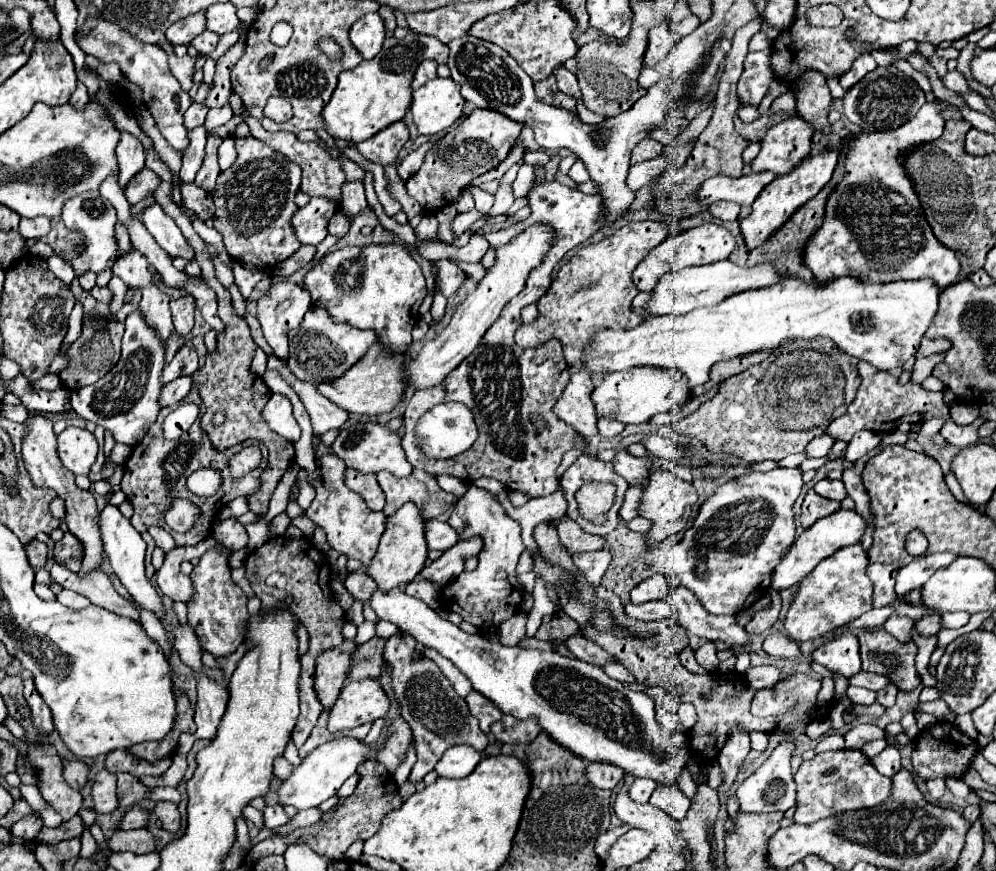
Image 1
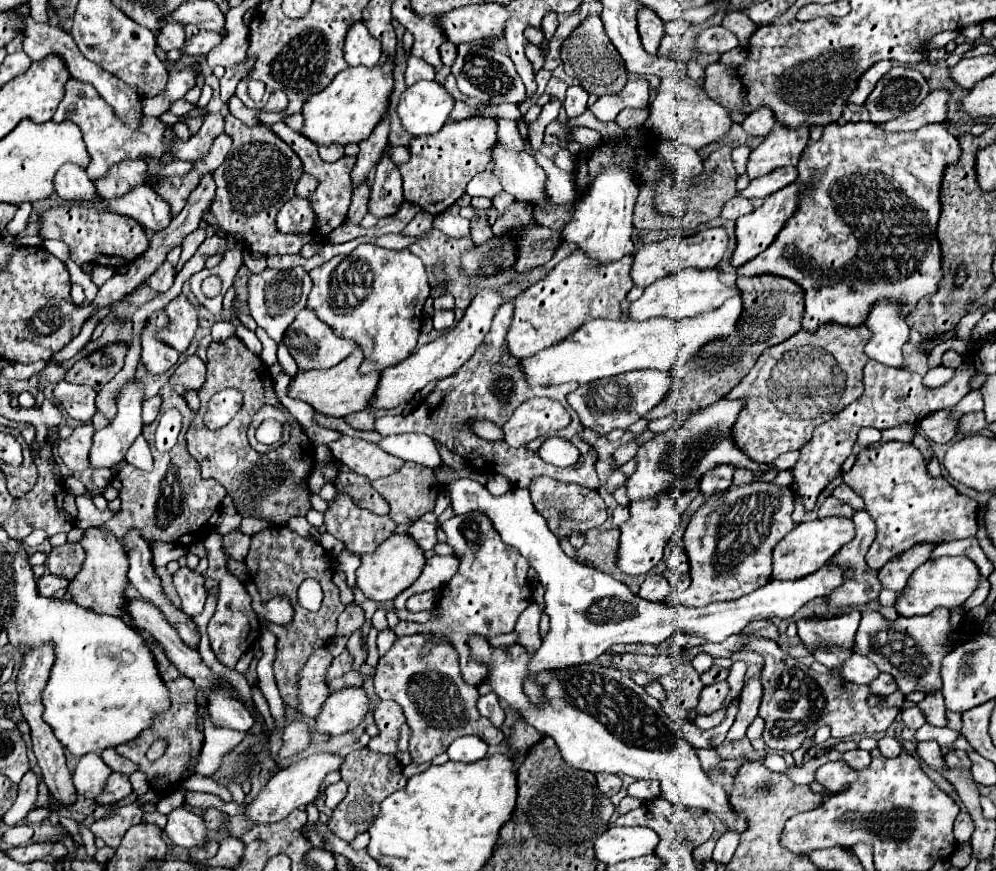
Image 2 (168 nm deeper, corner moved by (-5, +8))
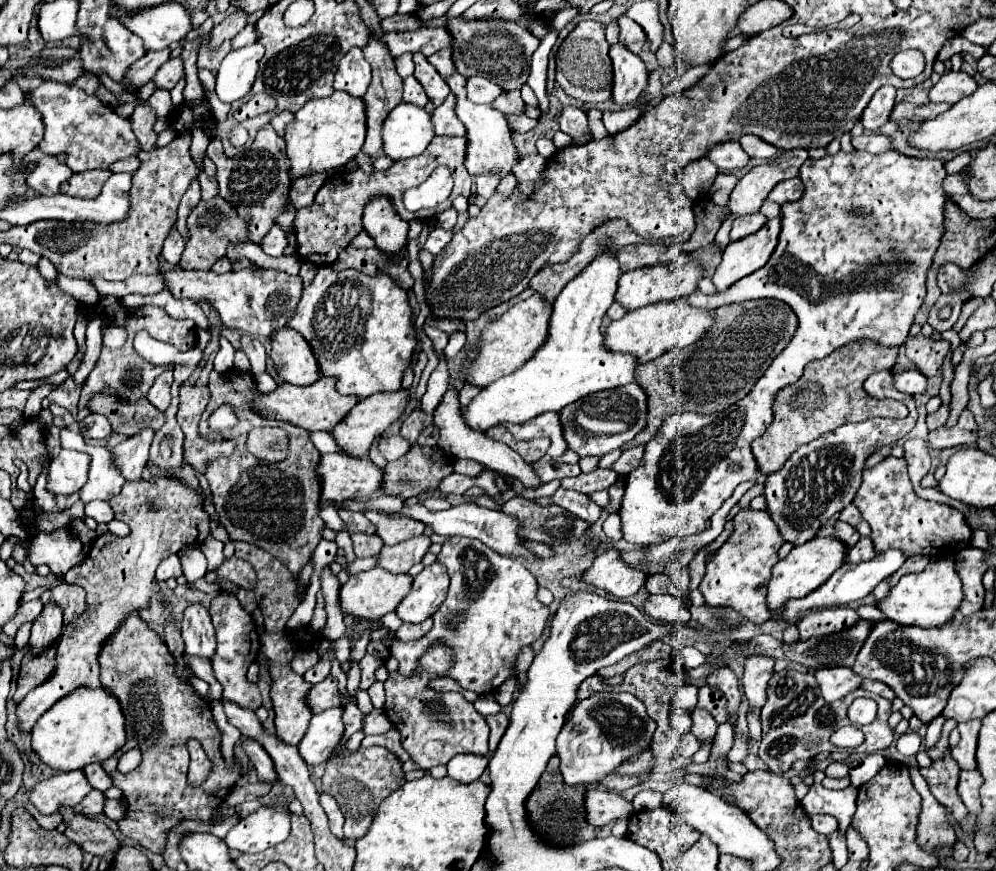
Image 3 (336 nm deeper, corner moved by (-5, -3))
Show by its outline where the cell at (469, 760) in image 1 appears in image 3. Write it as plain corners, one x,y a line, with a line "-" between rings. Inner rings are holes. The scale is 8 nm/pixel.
460,753
448,761
448,775
452,779
458,779
462,783
470,783
480,779
484,769
488,767
488,757
482,755
470,755
470,753

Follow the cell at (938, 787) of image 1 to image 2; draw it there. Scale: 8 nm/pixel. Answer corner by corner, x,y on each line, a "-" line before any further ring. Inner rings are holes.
926,740
926,742
918,742
918,750
916,754
930,766
934,768
936,772
940,772
938,768
942,768
944,764
944,756
940,754
940,746
936,740

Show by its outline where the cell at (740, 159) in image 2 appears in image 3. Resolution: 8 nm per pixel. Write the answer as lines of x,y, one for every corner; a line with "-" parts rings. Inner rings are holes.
720,173
716,177
712,189
710,189
712,203
716,203
716,205
728,203
728,195
730,195
732,187
736,187
736,183
738,183
738,177
736,175
732,175
732,173

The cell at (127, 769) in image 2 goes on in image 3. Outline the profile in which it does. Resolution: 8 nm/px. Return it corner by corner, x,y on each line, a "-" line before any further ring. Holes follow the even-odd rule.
90,763
88,767
84,767
84,773
86,773
86,777
94,789
106,791
112,787
112,777
102,769
100,763

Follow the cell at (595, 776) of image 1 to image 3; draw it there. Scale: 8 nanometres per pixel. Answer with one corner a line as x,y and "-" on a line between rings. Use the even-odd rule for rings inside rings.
594,787
594,789
588,789
586,793
586,811
588,811
586,819
594,827
602,827
612,819
630,817
632,805
618,791

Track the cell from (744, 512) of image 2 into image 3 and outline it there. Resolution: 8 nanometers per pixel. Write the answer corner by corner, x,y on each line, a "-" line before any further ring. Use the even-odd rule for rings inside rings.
740,509
734,515
734,531
726,543
712,553
706,561
706,575
700,583
700,593
704,595
706,607
730,607
750,619
752,623
764,623
770,619
766,605
766,585
770,581
770,571
778,561
778,549
784,539
776,531
776,523
768,511

